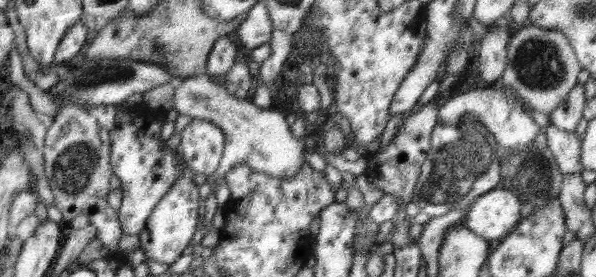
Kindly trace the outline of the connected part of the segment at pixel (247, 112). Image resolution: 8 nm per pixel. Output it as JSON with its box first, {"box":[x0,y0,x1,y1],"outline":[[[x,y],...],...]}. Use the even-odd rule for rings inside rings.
{"box":[173,74,309,191],"outline":[[[206,74],[194,75],[182,79],[174,88],[173,108],[179,116],[190,116],[193,119],[206,120],[218,126],[224,134],[224,150],[218,169],[208,175],[206,180],[214,191],[215,181],[224,177],[234,165],[246,163],[253,171],[288,179],[296,175],[304,161],[304,152],[309,142],[296,138],[291,134],[290,126],[280,112],[272,108],[256,106],[248,98],[236,98],[224,85],[214,83]]]}

